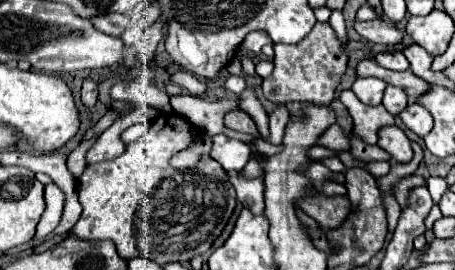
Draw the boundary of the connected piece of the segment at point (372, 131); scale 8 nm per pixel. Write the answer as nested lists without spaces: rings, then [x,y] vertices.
[[[342,90],[338,98],[348,108],[350,116],[354,120],[354,132],[368,144],[378,142],[380,128],[394,124],[394,116],[388,114],[382,104],[380,106],[366,106],[352,94],[352,90]]]

